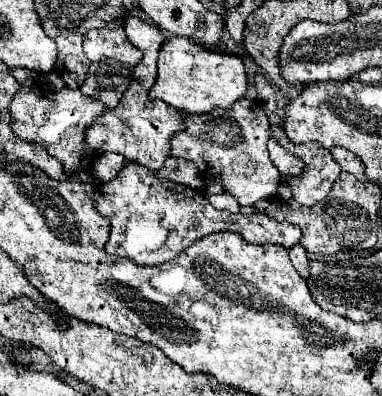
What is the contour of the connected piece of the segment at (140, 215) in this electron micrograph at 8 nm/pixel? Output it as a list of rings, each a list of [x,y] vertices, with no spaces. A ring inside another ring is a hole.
[[[139,163],[125,165],[113,181],[99,185],[91,199],[97,211],[111,221],[111,237],[105,245],[105,251],[109,255],[131,259],[137,265],[167,263],[203,235],[229,229],[241,233],[249,243],[257,245],[277,243],[285,249],[291,249],[293,245],[301,243],[301,229],[295,225],[279,223],[263,213],[235,215],[229,211],[219,211],[201,191],[175,181],[161,181],[155,177],[155,171]]]

